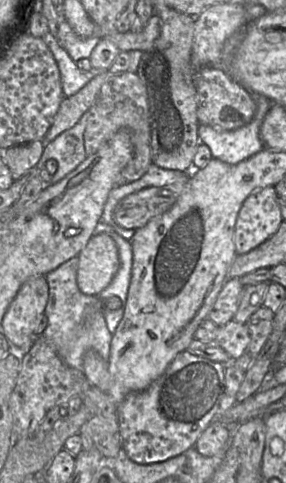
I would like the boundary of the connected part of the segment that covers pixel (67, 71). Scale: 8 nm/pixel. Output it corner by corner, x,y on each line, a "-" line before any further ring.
50,31
42,39
57,62
64,95
71,96
77,93
91,80
95,71
87,71
78,66

